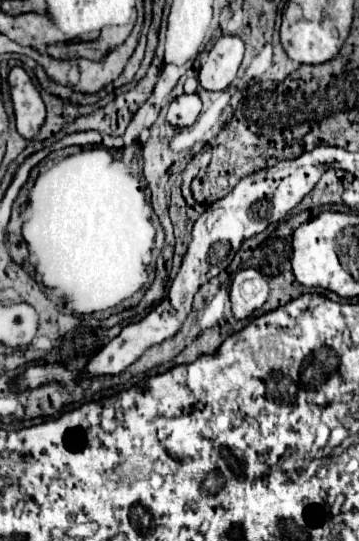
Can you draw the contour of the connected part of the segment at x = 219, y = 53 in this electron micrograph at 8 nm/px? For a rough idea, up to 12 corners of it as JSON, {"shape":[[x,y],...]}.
{"shape":[[221,37],[201,65],[207,91],[223,91],[235,79],[245,45]]}

